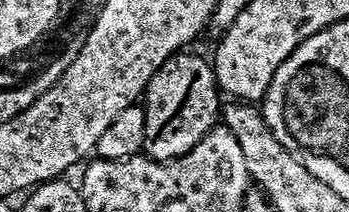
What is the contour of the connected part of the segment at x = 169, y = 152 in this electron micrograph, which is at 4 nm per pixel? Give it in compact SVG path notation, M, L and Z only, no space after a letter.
M180 51L165 59L145 90L143 153L154 161L172 161L185 155L211 130L221 113L221 93L215 84L212 62L187 52L191 51Z

